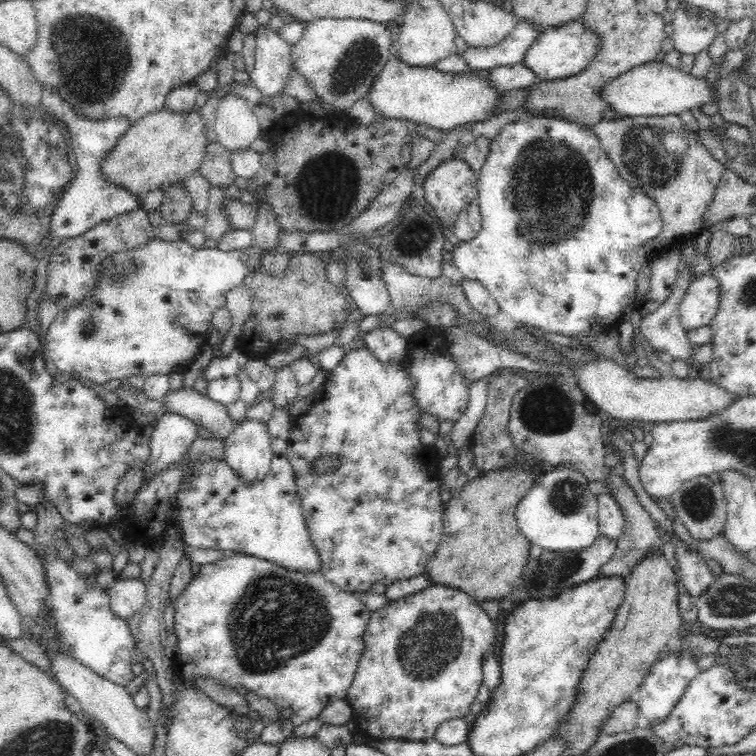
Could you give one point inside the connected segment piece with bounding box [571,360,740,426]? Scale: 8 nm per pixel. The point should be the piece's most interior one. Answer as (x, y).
(617, 393)

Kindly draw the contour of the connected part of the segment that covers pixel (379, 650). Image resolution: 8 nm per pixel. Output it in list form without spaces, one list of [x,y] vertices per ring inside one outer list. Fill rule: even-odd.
[[[434,583],[422,592],[391,601],[382,611],[373,612],[364,634],[364,654],[346,694],[361,735],[376,739],[432,740],[442,721],[465,716],[483,682],[483,654],[496,652],[499,646],[499,626],[494,625],[480,606],[469,594]]]

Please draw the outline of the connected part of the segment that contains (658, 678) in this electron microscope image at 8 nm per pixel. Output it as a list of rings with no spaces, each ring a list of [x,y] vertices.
[[[680,653],[670,657],[662,655],[661,658],[658,658],[652,664],[648,676],[644,678],[639,686],[640,701],[637,703],[639,711],[644,714],[649,725],[656,719],[663,719],[672,710],[676,701],[683,695],[690,680],[698,676],[698,667],[694,663],[696,658],[692,657],[690,653]]]

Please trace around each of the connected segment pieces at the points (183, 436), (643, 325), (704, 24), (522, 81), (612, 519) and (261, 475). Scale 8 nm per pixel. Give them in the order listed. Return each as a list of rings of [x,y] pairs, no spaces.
[[[165,412],[148,432],[149,455],[141,468],[143,482],[151,482],[160,472],[176,464],[192,446],[196,423],[172,412]]]
[[[689,267],[677,274],[677,284],[672,294],[656,311],[642,318],[638,326],[639,345],[645,342],[649,350],[664,351],[673,358],[686,360],[691,355],[693,345],[680,323],[679,306],[692,279]]]
[[[680,9],[673,12],[673,18],[674,31],[670,38],[680,55],[696,56],[708,50],[717,36],[716,26],[708,18],[692,18]]]
[[[521,63],[490,69],[488,72],[488,85],[499,94],[506,94],[510,90],[523,89],[536,82],[536,75],[526,69]]]
[[[610,493],[598,494],[597,504],[600,534],[618,541],[624,533],[626,520],[621,506],[618,505],[617,498]]]
[[[248,418],[243,423],[238,423],[236,430],[230,434],[230,438],[224,441],[225,446],[225,463],[230,467],[230,470],[242,481],[250,482],[263,482],[266,476],[269,476],[270,466],[274,451],[270,446],[269,432],[267,425]]]

